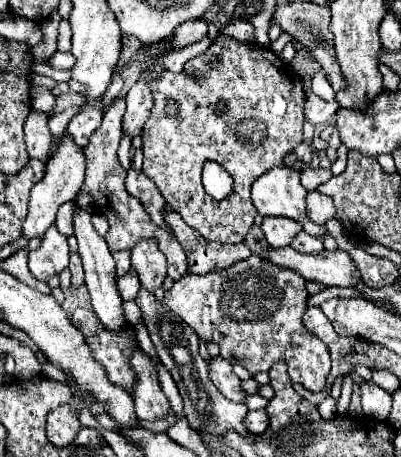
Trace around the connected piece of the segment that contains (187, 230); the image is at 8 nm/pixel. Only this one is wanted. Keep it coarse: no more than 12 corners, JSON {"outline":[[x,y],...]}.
{"outline":[[179,213],[165,221],[187,253],[189,271],[209,273],[249,259],[247,243],[207,243]]}

